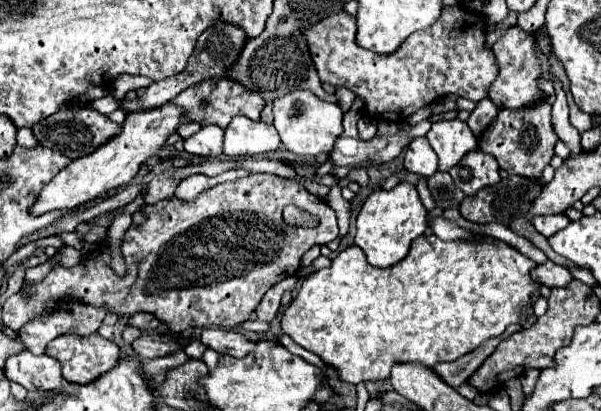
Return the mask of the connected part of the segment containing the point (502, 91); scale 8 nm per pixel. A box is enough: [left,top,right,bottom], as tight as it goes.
[488,26,544,108]

